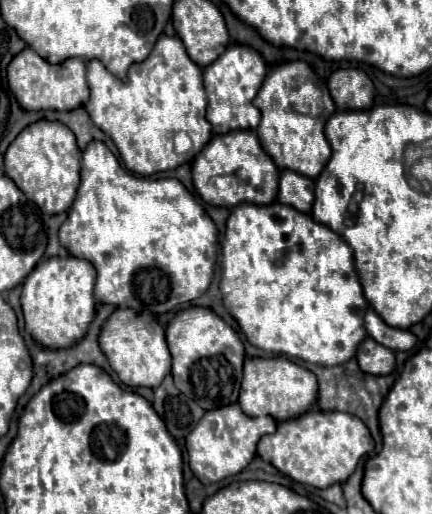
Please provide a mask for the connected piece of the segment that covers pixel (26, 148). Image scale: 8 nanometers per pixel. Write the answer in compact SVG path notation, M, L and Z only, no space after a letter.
M39 119L27 125L5 153L5 175L11 177L17 187L21 187L21 191L25 191L25 195L29 195L29 199L47 215L55 215L71 207L79 187L79 169L81 151L75 143L73 131L69 131L61 121Z

